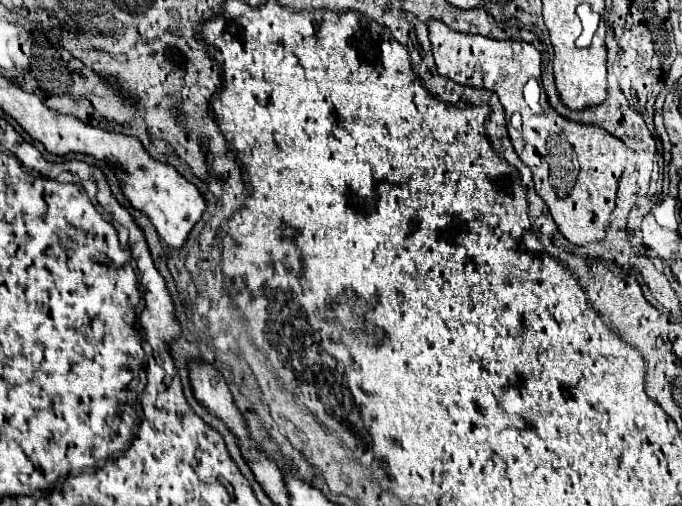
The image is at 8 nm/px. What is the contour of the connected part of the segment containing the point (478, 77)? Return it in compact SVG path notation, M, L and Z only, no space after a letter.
M430 18L430 42L434 48L434 60L438 66L438 72L442 76L448 76L450 80L462 84L462 86L474 86L474 88L488 88L498 94L504 110L506 110L506 122L508 122L508 134L512 140L512 146L520 160L532 170L534 188L536 194L546 202L550 208L550 214L554 222L560 226L562 234L582 246L596 238L604 238L606 228L610 224L610 214L614 210L616 200L616 184L626 164L626 146L620 138L612 136L606 130L600 130L598 126L578 124L568 118L550 118L550 116L538 116L530 110L530 106L524 102L522 88L530 78L540 78L542 74L542 54L528 42L522 40L494 40L480 34L460 34L448 28L444 22Z

